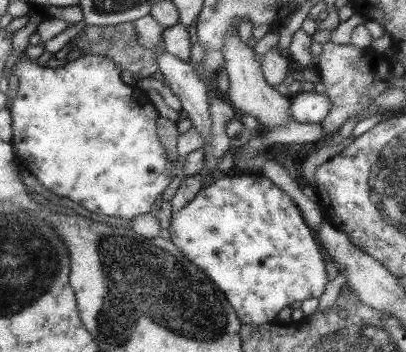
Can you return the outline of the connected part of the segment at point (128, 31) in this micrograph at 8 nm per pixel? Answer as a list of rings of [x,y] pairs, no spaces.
[[[132,22],[119,23],[115,26],[86,25],[78,34],[70,38],[69,43],[72,45],[70,51],[66,53],[65,61],[73,61],[84,55],[100,55],[114,62],[119,71],[128,69],[134,79],[148,75],[156,66],[155,53],[143,49],[138,44]]]

